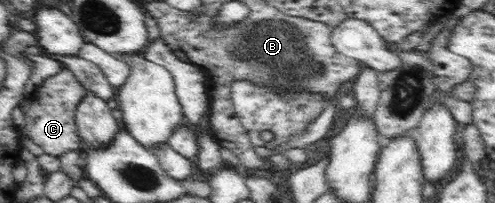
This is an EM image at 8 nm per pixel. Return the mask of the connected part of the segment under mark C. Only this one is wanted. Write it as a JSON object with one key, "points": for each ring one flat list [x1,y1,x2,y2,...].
{"points":[[64,66,61,72,49,77,29,96,31,108,26,112,25,134,39,145,43,152,54,157,68,150,83,150,84,145,75,125,75,113,87,90,77,81,73,72]]}

